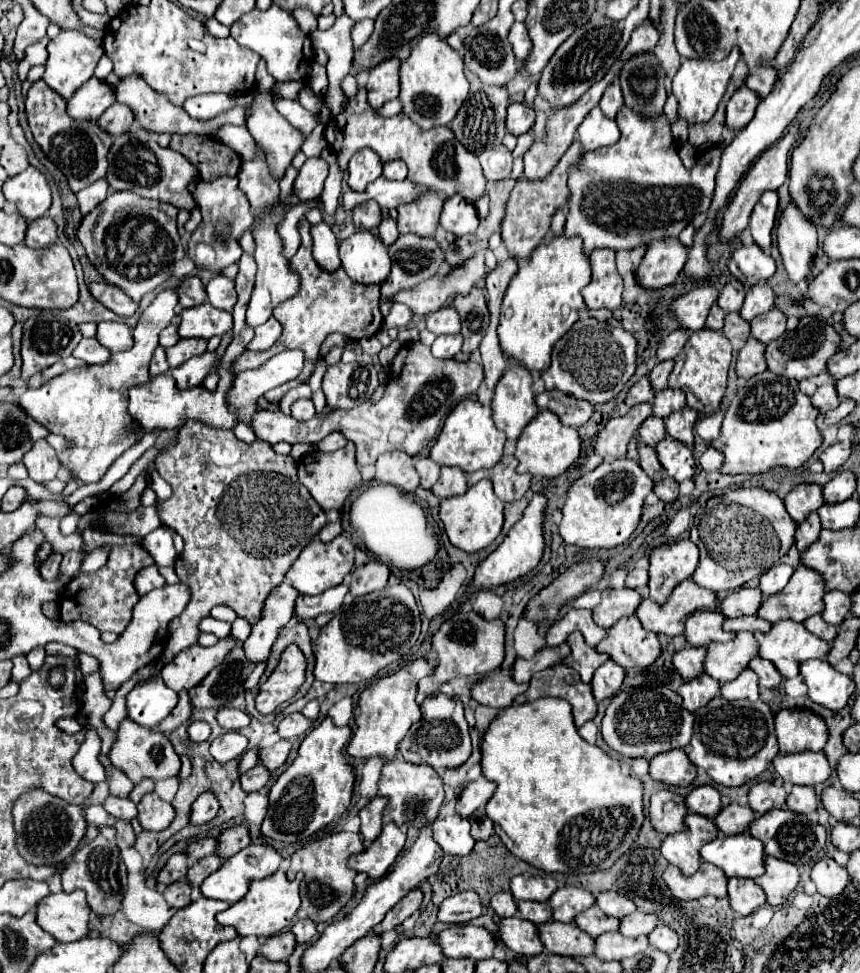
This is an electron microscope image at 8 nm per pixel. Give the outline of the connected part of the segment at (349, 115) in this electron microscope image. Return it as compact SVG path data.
M359 87L355 97L345 97L347 103L343 107L343 115L335 118L336 141L331 145L333 153L337 155L337 163L341 173L347 173L347 163L353 153L359 149L373 149L381 161L391 159L403 159L409 169L409 179L415 183L421 183L423 187L429 187L431 191L437 191L439 195L451 197L451 195L463 195L467 201L475 201L485 193L485 177L479 167L479 159L469 153L453 135L449 127L437 127L431 131L421 131L415 127L415 123L399 113L395 117L381 117L377 115L371 105L367 103L367 89Z

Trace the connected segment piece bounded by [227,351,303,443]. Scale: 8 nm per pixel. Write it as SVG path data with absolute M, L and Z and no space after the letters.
M283 351L283 353L275 355L275 357L271 357L271 359L269 359L267 363L263 363L261 367L243 371L243 373L239 373L239 375L233 379L233 385L231 385L229 393L227 393L227 407L229 407L229 411L231 411L233 415L237 415L237 423L235 423L235 427L233 427L233 433L235 433L241 441L251 443L251 441L257 439L255 433L251 431L251 417L253 417L255 411L257 411L257 399L263 397L263 393L267 393L269 389L273 389L273 387L277 387L277 385L281 385L281 383L285 383L285 381L297 377L301 369L303 369L303 353L301 353L301 351Z

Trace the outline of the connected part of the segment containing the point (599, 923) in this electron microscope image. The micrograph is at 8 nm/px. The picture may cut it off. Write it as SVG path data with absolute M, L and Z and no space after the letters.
M597 905L595 907L589 907L587 911L581 911L581 915L575 917L575 925L589 933L593 939L599 937L601 933L607 933L607 931L617 931L619 929L619 919L615 917L607 917Z

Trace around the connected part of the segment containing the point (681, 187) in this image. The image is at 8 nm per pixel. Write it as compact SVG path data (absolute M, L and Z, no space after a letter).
M621 107L619 115L615 117L621 139L615 145L601 147L595 151L585 151L577 165L569 167L569 203L567 203L567 235L579 235L583 239L583 251L589 255L593 249L635 249L647 247L655 239L677 237L695 215L705 213L711 205L713 191L715 191L715 175L719 171L721 149L711 147L709 151L701 153L693 169L685 169L679 155L677 143L669 131L669 119L661 113L657 119L643 119L631 107Z

